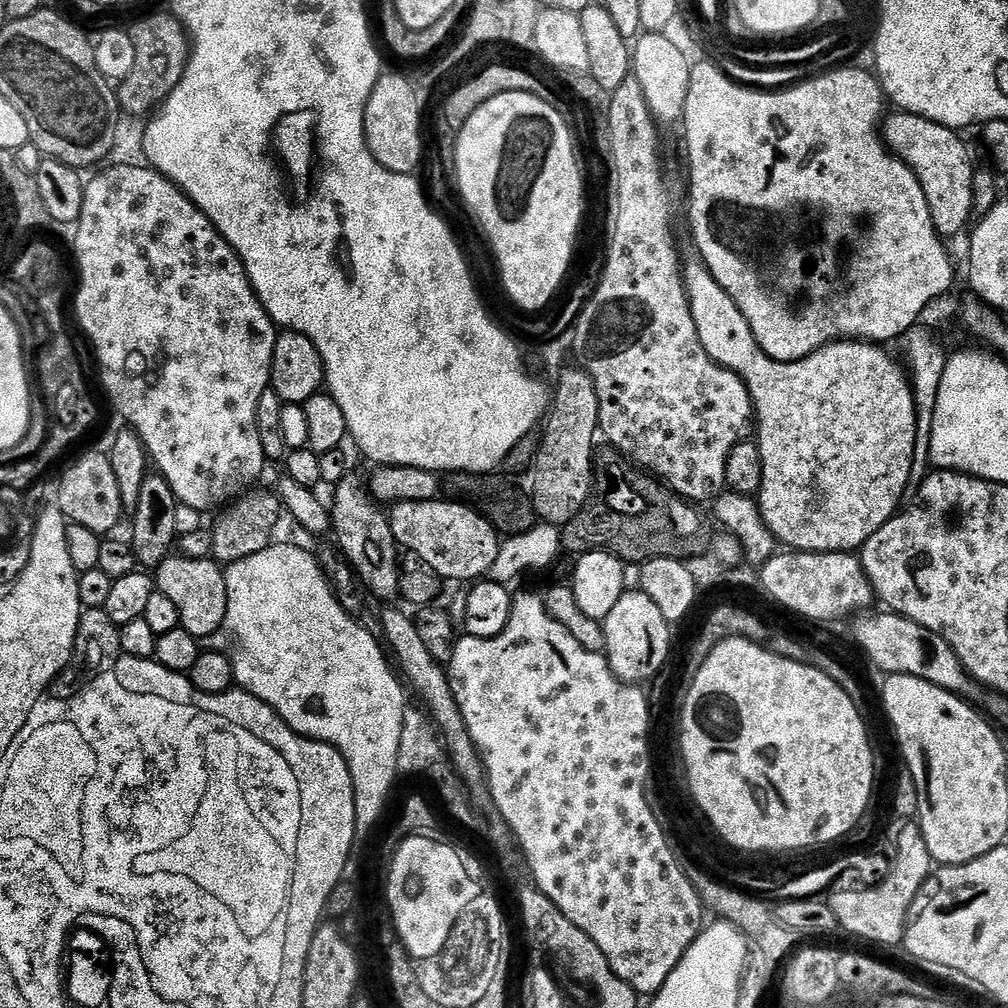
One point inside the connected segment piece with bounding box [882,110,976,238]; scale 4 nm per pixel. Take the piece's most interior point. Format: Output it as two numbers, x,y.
935,154

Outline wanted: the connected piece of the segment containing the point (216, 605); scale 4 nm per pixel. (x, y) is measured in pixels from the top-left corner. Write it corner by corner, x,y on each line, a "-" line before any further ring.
169,554
155,569
154,584
159,595
161,592
176,607
176,612
180,615
179,627
186,629
192,636
212,636
223,629
228,595
224,572
217,561

